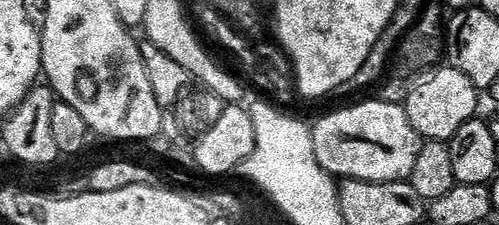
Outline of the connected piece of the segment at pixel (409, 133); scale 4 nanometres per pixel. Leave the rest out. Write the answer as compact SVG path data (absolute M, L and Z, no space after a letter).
M372 99L369 103L356 103L353 107L344 107L341 111L332 111L325 119L320 119L312 127L314 153L318 157L318 165L333 177L345 179L361 179L371 183L398 183L411 180L414 161L418 161L418 153L422 146L419 133L410 125L408 114L399 102L383 103L380 99Z

